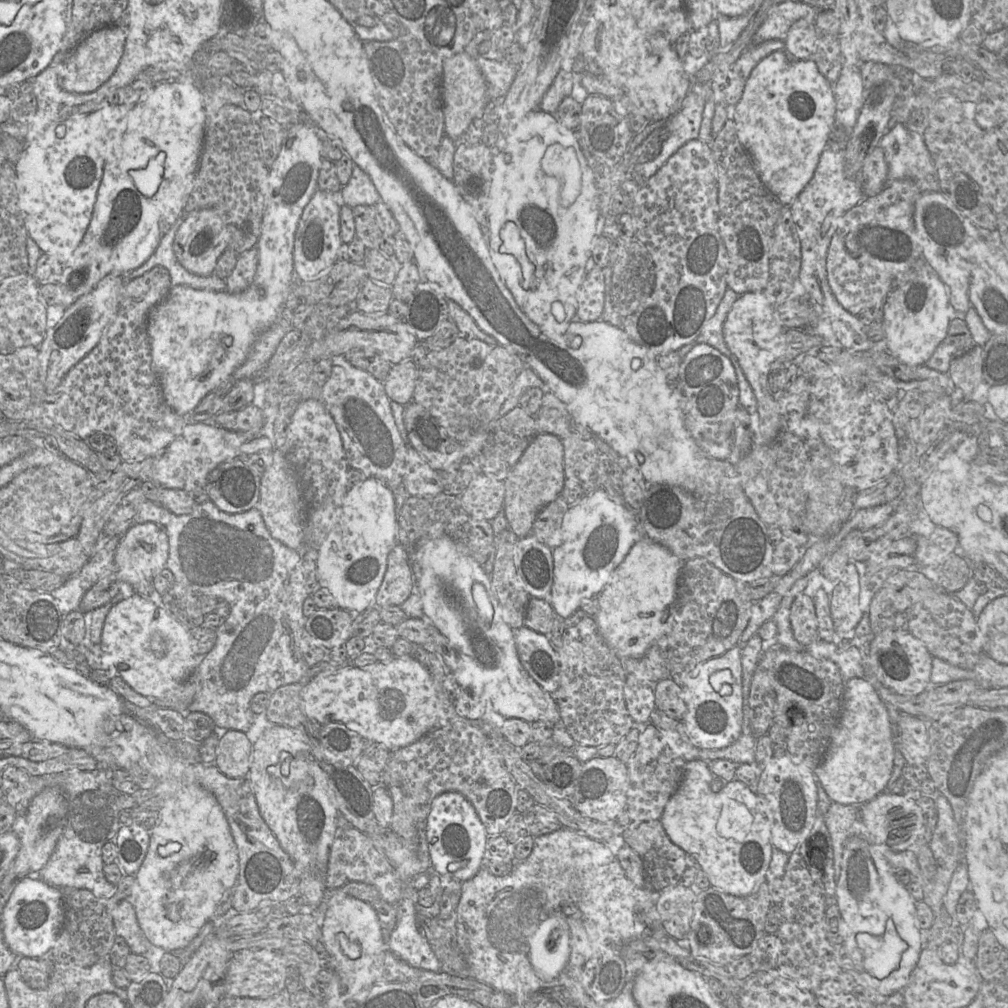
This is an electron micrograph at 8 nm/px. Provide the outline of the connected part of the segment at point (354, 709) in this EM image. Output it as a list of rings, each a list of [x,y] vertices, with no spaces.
[[[413,656],[393,657],[389,661],[377,661],[376,663],[365,666],[346,666],[345,668],[331,668],[324,670],[312,678],[305,684],[301,690],[302,707],[308,719],[317,720],[321,725],[329,722],[343,723],[350,730],[358,733],[362,738],[368,738],[381,744],[390,750],[408,746],[438,726],[438,719],[440,715],[440,702],[432,681],[429,671]]]

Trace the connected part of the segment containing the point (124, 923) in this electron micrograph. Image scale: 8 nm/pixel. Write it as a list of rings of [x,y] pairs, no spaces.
[[[128,900],[120,901],[112,910],[117,936],[125,939],[131,953],[143,955],[150,964],[150,971],[160,974],[160,960],[166,951],[153,945],[139,926],[135,908]]]

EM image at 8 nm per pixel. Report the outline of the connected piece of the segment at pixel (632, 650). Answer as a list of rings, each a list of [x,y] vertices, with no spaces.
[[[640,534],[622,563],[598,595],[599,610],[594,617],[606,644],[621,659],[640,658],[659,639],[669,634],[674,625],[674,602],[683,562],[664,546]]]

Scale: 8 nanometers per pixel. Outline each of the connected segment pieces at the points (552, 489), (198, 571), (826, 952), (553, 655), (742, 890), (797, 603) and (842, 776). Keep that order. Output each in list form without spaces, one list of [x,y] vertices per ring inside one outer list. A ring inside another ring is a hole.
[[[537,434],[505,479],[504,512],[518,538],[531,534],[537,515],[561,495],[565,480],[563,441],[553,434]]]
[[[140,486],[131,488],[123,496],[123,501],[135,509],[132,525],[154,522],[164,528],[169,541],[166,568],[173,573],[176,583],[190,587],[197,594],[207,594],[229,603],[229,616],[215,629],[214,647],[200,658],[198,688],[188,711],[207,714],[216,727],[246,733],[253,723],[252,697],[259,692],[272,693],[281,686],[299,682],[310,668],[301,653],[306,620],[303,603],[308,596],[302,553],[271,536],[257,507],[241,513],[228,513],[209,499],[195,503],[188,514],[176,515],[159,503],[148,500]]]
[[[798,848],[789,854],[782,880],[785,897],[780,904],[782,923],[776,933],[781,942],[776,969],[801,989],[813,992],[823,981],[837,979],[842,972],[837,961],[838,946],[833,946],[825,935],[827,899],[813,880]]]
[[[523,625],[515,630],[515,645],[528,674],[544,691],[554,693],[560,684],[559,655],[547,636]]]
[[[694,759],[686,762],[682,780],[676,791],[671,795],[666,803],[660,821],[671,841],[679,846],[684,852],[693,855],[697,859],[709,880],[710,886],[719,889],[724,893],[734,896],[747,896],[755,890],[759,883],[766,881],[768,875],[770,875],[769,865],[774,846],[771,843],[770,824],[763,812],[758,796],[756,793],[752,792],[747,785],[739,780],[729,781],[720,791],[714,792],[711,788],[711,771],[709,769],[709,763],[706,760]]]
[[[801,593],[792,603],[790,625],[794,638],[802,645],[809,645],[818,639],[817,617],[814,600]]]
[[[865,678],[844,684],[842,710],[822,762],[814,774],[832,802],[863,805],[886,790],[894,762],[894,747],[886,703]]]

